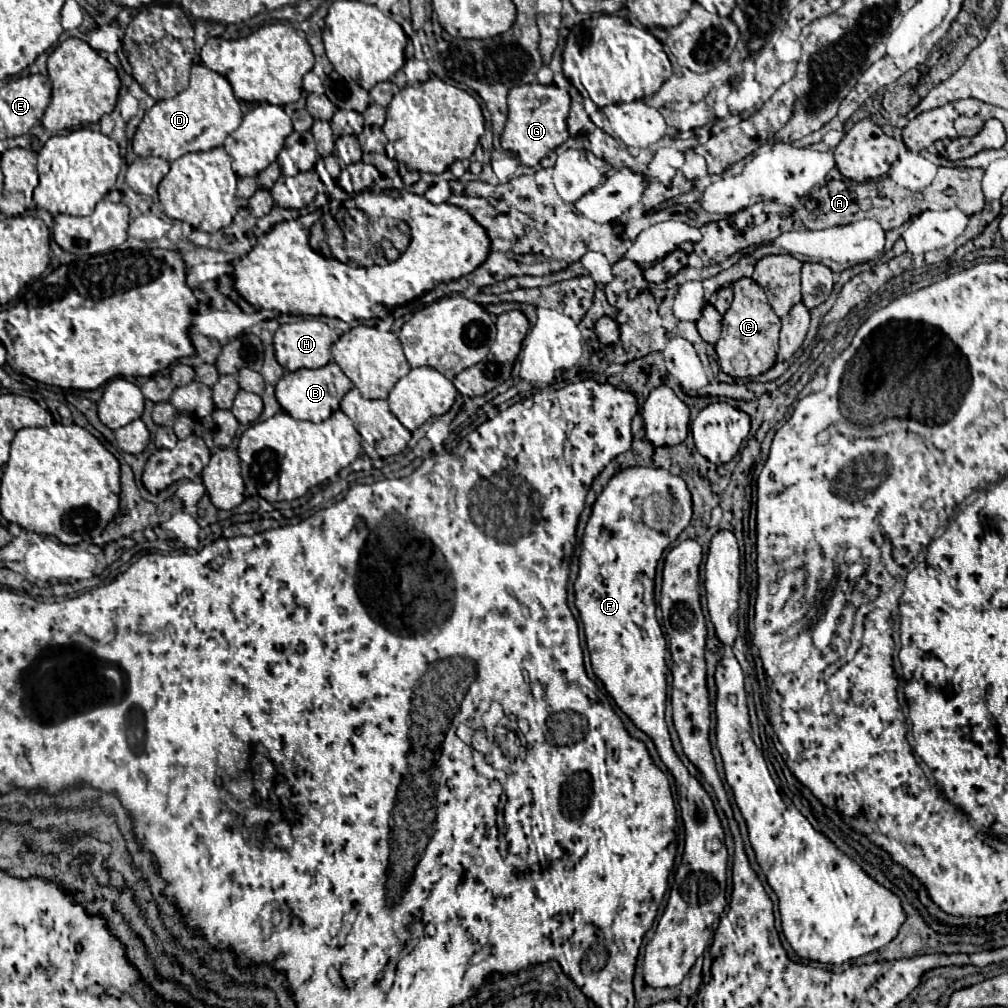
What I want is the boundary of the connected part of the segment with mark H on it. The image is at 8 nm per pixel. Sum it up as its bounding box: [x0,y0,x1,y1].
[275,320,339,372]

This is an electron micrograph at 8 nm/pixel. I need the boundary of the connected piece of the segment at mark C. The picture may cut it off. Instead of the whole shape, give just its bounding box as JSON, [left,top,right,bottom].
[715,278,781,378]

